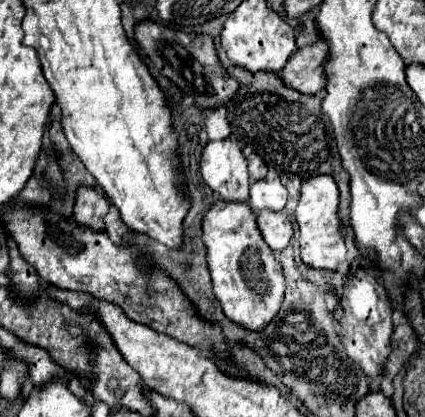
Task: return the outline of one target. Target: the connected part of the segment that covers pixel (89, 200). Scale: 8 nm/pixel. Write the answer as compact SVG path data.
M80 186L76 190L74 200L74 220L82 226L90 226L94 230L104 228L104 216L108 212L110 204L104 196L96 192L92 186Z

